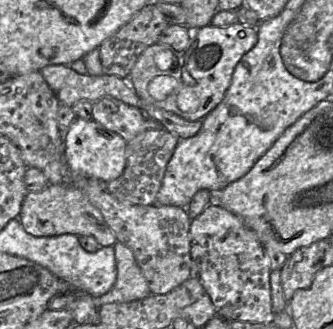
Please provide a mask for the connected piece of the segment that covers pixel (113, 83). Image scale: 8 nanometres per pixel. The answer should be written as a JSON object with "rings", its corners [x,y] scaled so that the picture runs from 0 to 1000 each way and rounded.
{"rings":[[[147,198],[123,213],[129,234],[174,295],[180,316],[207,325],[261,301],[291,307],[312,292],[336,292],[384,319],[429,331],[420,298],[387,234],[309,225],[276,231],[240,225],[207,198]]]}

